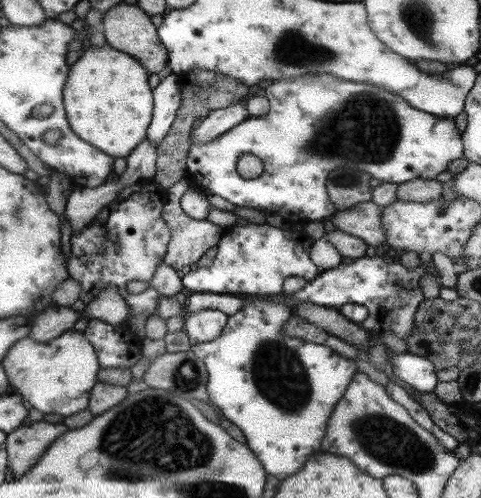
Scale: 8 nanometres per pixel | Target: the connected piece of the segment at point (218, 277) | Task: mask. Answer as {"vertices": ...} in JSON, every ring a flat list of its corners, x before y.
{"vertices":[[250,223,235,226,220,239,217,255,209,267,187,269,182,284,187,293,214,293,251,297,259,294,280,294,288,276,314,280,321,272,312,262,311,248,314,242,290,229,281,229,268,223]]}

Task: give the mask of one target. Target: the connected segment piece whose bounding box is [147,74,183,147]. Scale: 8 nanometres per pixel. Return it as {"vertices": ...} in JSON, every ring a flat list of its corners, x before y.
{"vertices":[[171,74,161,79,154,88,156,94,156,114,152,118,152,126,148,128,148,140,158,146,178,117,183,100,183,87,178,75]]}

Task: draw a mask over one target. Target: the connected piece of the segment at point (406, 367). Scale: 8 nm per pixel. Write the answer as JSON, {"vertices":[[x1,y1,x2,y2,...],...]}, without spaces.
{"vertices":[[406,351,401,354,394,352,390,360,395,377,412,386,414,391,429,393,439,385,435,365,430,359]]}

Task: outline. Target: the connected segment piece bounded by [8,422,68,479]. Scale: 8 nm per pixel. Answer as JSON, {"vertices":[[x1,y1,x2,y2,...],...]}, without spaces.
{"vertices":[[36,422,9,432,8,459,14,478,20,478,32,470,47,453,48,447,66,431,68,428,64,424]]}

